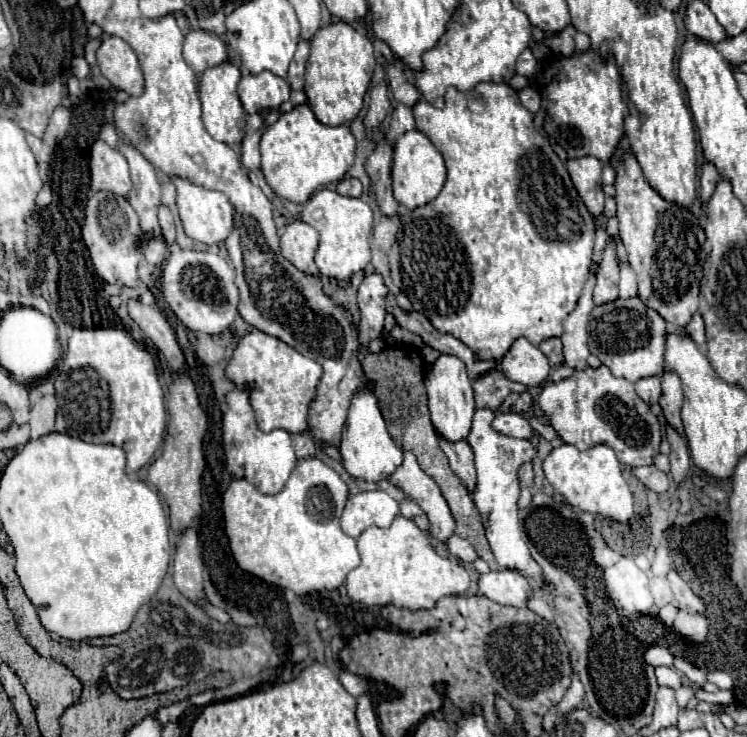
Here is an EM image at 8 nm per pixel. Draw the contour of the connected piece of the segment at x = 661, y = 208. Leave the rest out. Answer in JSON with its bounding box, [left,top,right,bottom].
[615,152,705,326]

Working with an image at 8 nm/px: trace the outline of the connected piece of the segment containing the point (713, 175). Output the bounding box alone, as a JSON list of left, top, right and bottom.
[701,162,719,212]

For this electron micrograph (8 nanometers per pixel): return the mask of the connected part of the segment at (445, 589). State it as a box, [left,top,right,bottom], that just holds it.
[347,516,469,610]

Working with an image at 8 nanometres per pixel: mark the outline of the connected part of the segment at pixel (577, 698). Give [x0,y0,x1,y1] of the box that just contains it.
[557,674,585,716]

